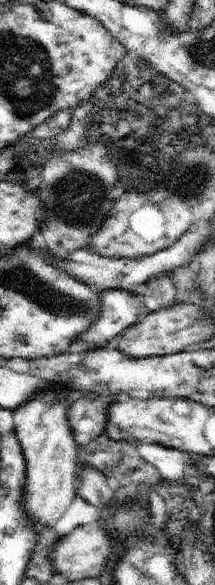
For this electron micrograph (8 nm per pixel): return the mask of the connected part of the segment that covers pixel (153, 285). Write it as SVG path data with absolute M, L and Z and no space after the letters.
M161 273L161 275L149 279L140 291L143 301L150 312L156 312L177 303L175 297L177 290L169 274L163 275L163 273Z

